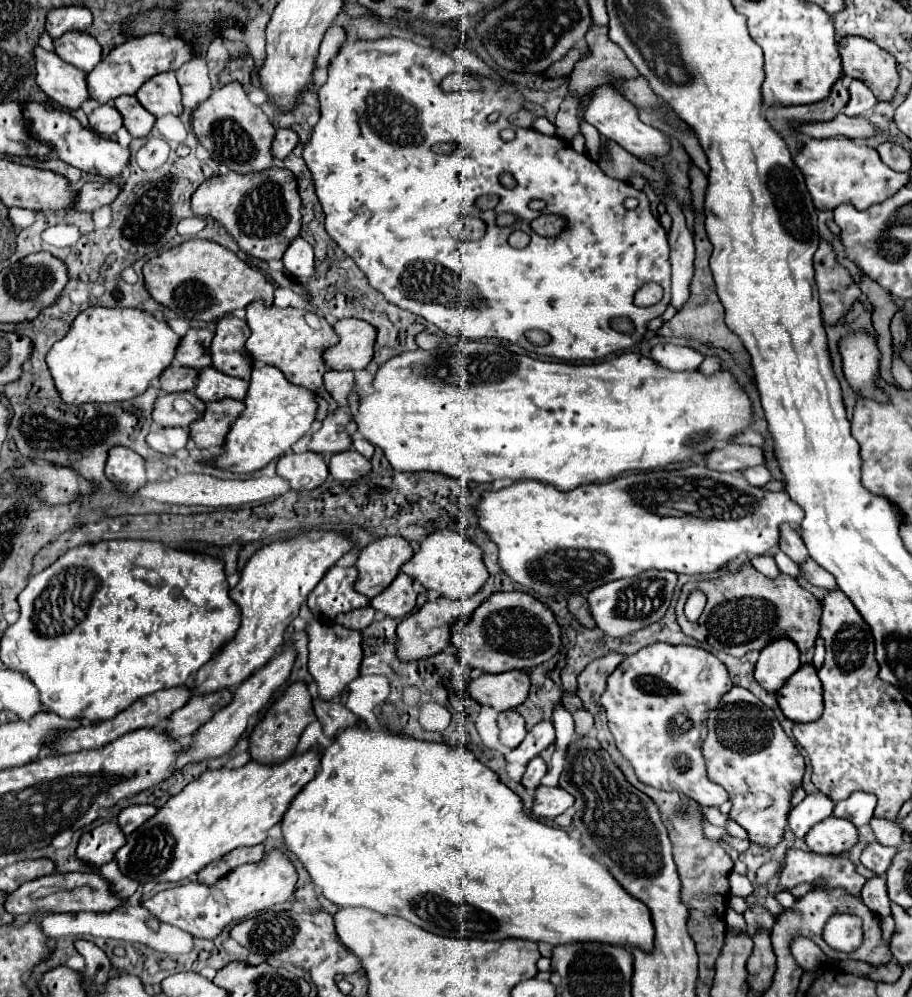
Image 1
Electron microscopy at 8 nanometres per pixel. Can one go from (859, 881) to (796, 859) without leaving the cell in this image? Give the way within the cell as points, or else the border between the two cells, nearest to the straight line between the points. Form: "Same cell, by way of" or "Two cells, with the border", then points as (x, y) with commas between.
Same cell, by way of (842, 878)

